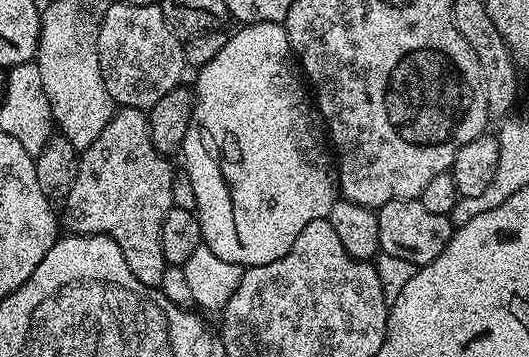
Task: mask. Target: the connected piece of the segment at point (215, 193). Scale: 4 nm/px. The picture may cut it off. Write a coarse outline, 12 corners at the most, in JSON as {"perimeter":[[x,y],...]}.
{"perimeter":[[284,26],[196,72],[204,246],[279,261],[339,198]]}

